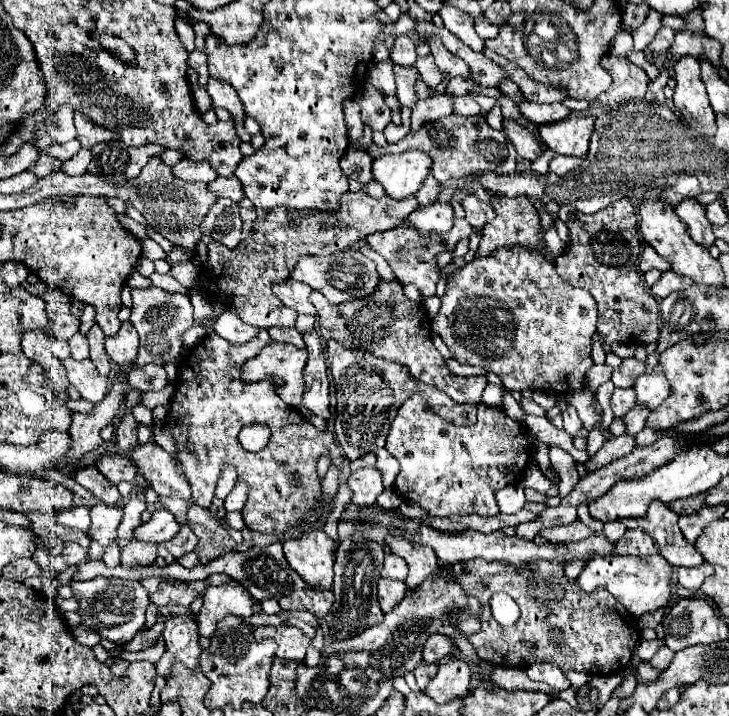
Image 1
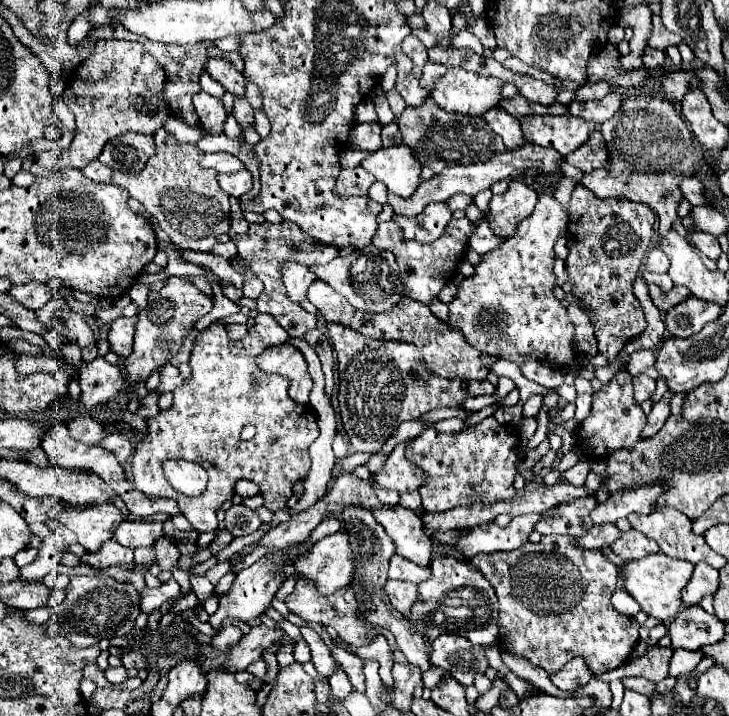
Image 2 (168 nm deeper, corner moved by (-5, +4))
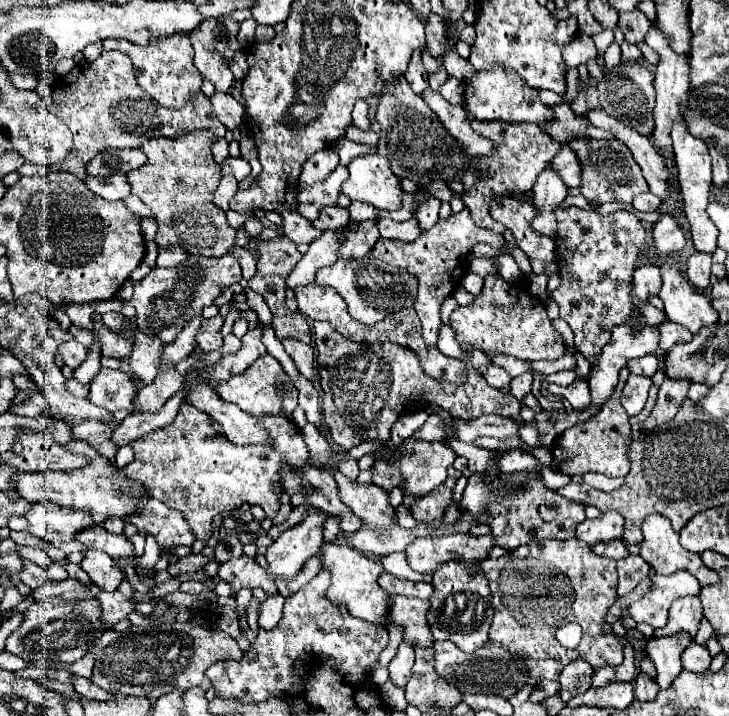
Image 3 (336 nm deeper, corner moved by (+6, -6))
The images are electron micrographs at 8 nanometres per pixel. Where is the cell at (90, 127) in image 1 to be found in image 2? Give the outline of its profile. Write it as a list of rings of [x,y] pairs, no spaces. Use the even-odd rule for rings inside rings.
[[[99,39],[95,53],[75,69],[71,83],[63,93],[63,99],[77,121],[77,135],[72,141],[77,145],[62,151],[31,153],[23,159],[23,169],[35,177],[47,177],[65,167],[81,169],[85,163],[99,157],[103,145],[111,137],[129,131],[155,135],[155,131],[171,117],[167,105],[159,99],[165,81],[163,75],[161,65],[137,41]]]

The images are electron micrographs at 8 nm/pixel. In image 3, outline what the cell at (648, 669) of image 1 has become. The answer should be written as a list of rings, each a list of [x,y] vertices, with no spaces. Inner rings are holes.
[[[692,641],[692,645],[688,645],[688,649],[686,649],[684,655],[682,655],[682,665],[684,665],[684,669],[698,671],[698,673],[708,671],[710,661],[712,661],[712,657],[710,657],[706,645],[698,645],[696,641]]]

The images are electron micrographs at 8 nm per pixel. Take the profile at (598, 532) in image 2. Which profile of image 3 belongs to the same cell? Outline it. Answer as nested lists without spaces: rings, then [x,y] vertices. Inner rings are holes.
[[[616,539],[616,541],[612,541],[612,543],[598,543],[598,545],[594,545],[592,547],[598,555],[606,555],[606,557],[610,557],[610,559],[624,559],[626,555],[628,555],[628,549],[626,549],[626,545],[620,541],[620,539]]]

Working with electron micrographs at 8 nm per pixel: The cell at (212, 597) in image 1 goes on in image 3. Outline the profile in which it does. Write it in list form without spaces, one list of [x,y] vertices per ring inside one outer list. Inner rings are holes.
[[[312,511],[296,527],[284,531],[266,551],[268,569],[272,579],[294,579],[304,563],[318,553],[324,543],[324,523],[328,515],[322,511]]]

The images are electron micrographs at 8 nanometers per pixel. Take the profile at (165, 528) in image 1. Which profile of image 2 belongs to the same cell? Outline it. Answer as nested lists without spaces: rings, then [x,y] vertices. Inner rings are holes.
[[[123,521],[113,531],[113,539],[127,547],[151,547],[161,535],[163,523],[141,523],[141,521]]]

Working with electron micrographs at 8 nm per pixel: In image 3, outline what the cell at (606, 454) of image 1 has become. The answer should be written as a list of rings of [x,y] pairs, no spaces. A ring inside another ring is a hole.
[[[674,379],[674,381],[664,381],[662,383],[662,387],[658,391],[656,405],[650,413],[656,421],[656,425],[670,421],[678,413],[678,407],[686,399],[686,393],[688,393],[690,385],[692,383],[688,383],[686,379]]]

